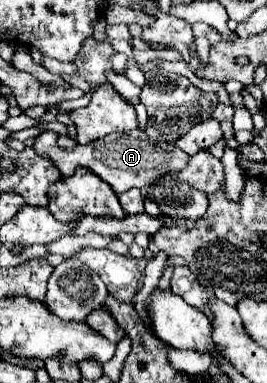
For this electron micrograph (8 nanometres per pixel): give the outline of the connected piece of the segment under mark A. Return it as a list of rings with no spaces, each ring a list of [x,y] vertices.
[[[132,129],[126,133],[112,133],[102,139],[96,139],[94,143],[76,145],[72,149],[60,147],[56,143],[56,133],[46,131],[46,133],[38,135],[38,139],[34,143],[34,151],[38,155],[44,155],[46,159],[50,159],[60,169],[62,177],[70,177],[70,175],[74,175],[74,171],[78,167],[86,167],[92,173],[96,173],[100,179],[104,179],[116,193],[124,193],[132,187],[148,189],[162,175],[166,175],[170,171],[182,171],[182,167],[190,159],[174,143],[152,143],[152,139],[148,139],[144,129]]]

